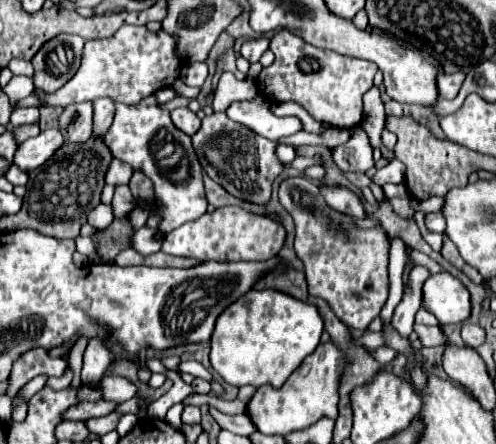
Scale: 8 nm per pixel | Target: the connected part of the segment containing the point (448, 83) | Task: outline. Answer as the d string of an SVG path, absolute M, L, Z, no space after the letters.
M440 73L438 75L438 91L440 91L440 97L442 99L454 99L464 83L466 75L464 73Z

